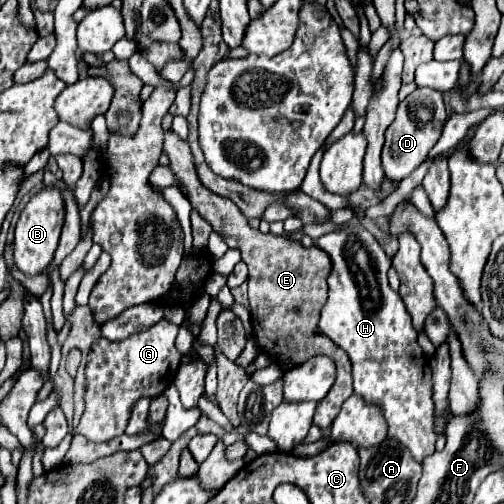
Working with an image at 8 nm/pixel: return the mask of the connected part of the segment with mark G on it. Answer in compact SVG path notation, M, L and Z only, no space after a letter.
M160 320L150 330L138 332L122 342L108 342L100 338L94 342L86 364L86 410L80 418L76 434L92 442L106 442L124 434L130 408L142 396L160 396L174 380L180 366L180 352L174 346L178 326Z

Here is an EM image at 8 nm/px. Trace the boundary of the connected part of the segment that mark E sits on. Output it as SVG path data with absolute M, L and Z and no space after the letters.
M172 130L164 134L164 152L170 156L170 168L180 178L180 182L188 188L188 200L192 198L192 208L200 212L204 220L208 220L216 234L224 238L230 248L240 250L242 260L248 266L248 298L250 298L250 312L252 312L252 328L260 350L266 350L274 360L292 358L296 364L308 360L310 356L324 354L336 362L338 376L324 400L318 402L314 424L322 430L328 430L338 416L346 398L352 396L352 366L342 348L338 348L326 336L320 338L316 334L316 324L320 318L320 308L328 298L328 272L332 268L330 258L318 246L302 248L300 242L292 242L286 236L262 234L260 230L252 230L244 214L240 214L238 206L232 204L228 198L212 194L198 178L196 166L192 162L190 146L180 140Z

